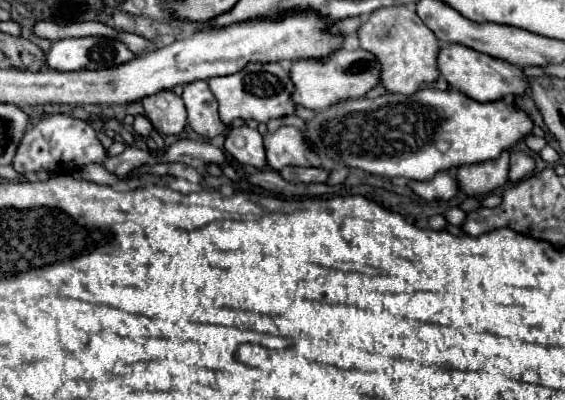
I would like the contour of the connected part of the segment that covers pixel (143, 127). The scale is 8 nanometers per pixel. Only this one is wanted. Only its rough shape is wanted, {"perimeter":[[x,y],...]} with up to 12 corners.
{"perimeter":[[135,115],[133,129],[147,137],[153,125],[145,115]]}

